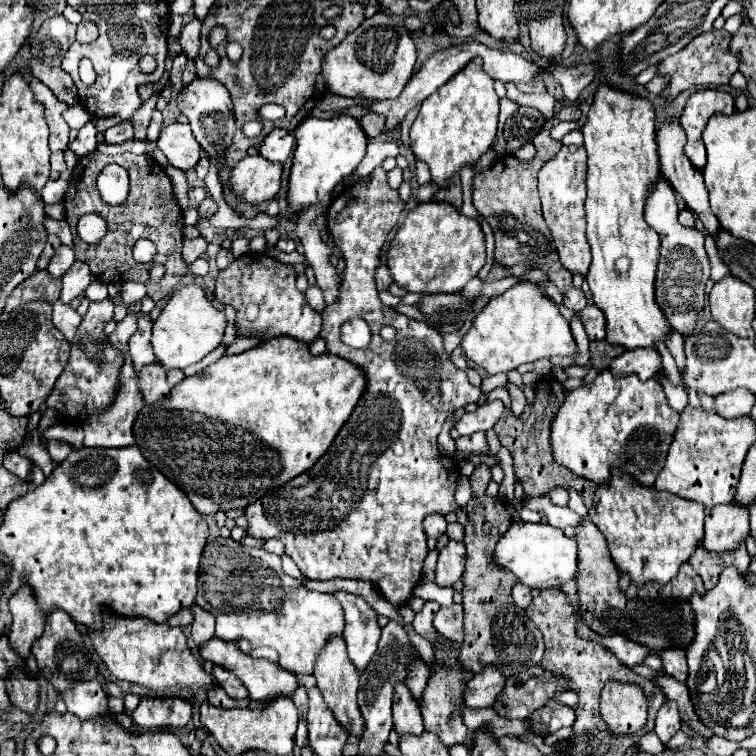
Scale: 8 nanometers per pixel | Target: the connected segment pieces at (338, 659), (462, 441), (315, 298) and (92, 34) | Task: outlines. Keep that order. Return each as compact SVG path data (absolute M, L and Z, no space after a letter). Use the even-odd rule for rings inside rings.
M335 638L329 640L327 646L323 648L323 652L319 654L319 660L315 664L315 678L317 678L317 688L321 690L325 704L331 708L335 720L351 734L361 738L365 724L363 724L363 716L359 712L357 706L357 688L359 688L359 674L357 668L351 664L351 660L347 658L347 650L345 650L345 642L343 638Z
M477 432L475 436L461 436L457 440L457 450L459 452L471 452L471 454L485 454L489 452L489 444L483 432Z
M309 284L309 288L307 288L307 292L305 292L305 298L307 298L307 302L311 304L311 308L313 310L317 310L317 312L321 312L323 310L323 306L325 306L325 300L323 300L323 294L321 294L321 288L317 286L317 284Z
M83 20L77 26L77 40L79 42L91 42L91 40L97 40L97 36L99 36L99 32L97 32L97 26L93 22Z

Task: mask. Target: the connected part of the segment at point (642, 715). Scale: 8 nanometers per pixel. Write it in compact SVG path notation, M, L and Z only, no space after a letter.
M607 681L601 692L600 714L611 734L635 734L647 722L647 698L639 686Z

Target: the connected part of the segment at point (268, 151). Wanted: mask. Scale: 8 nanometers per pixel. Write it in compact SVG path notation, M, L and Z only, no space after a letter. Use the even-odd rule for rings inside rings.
M275 128L271 134L265 136L263 144L259 146L259 154L269 160L269 162L285 162L293 150L293 134L291 132L283 132L279 128Z

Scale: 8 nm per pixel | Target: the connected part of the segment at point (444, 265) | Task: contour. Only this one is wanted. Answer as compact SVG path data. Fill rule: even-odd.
M425 202L413 208L397 230L391 246L387 252L391 278L407 292L459 292L485 266L485 238L479 222L463 216L445 202Z

